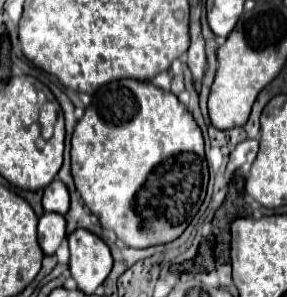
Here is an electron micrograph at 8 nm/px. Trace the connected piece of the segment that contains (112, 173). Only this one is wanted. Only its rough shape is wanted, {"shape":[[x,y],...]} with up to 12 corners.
{"shape":[[119,79],[73,131],[81,199],[129,247],[205,199],[203,135],[171,91]]}

